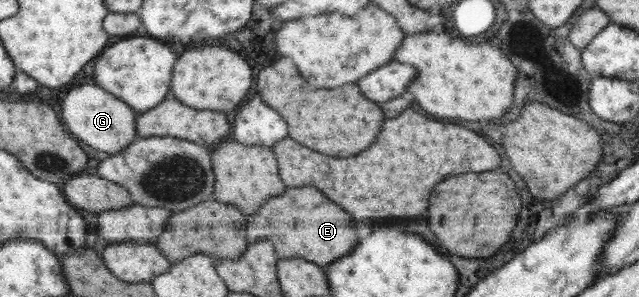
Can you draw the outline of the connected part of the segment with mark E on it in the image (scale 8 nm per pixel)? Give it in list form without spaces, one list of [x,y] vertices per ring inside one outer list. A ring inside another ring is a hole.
[[[313,186],[288,187],[281,196],[268,198],[255,214],[247,218],[248,245],[270,239],[278,260],[303,258],[324,268],[337,258],[349,255],[359,244],[353,218]]]

